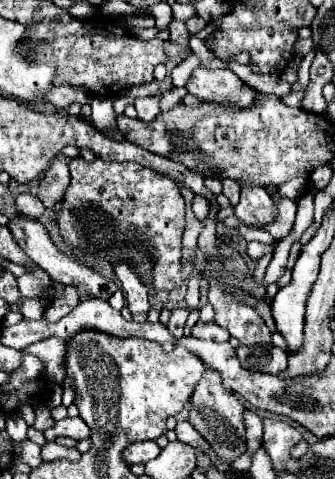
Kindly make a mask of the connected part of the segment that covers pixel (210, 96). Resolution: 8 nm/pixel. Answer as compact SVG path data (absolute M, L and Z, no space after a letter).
M195 68L187 90L197 96L203 102L215 102L231 108L249 108L255 104L255 90L241 82L235 72L229 68L221 70L207 70L207 68Z

